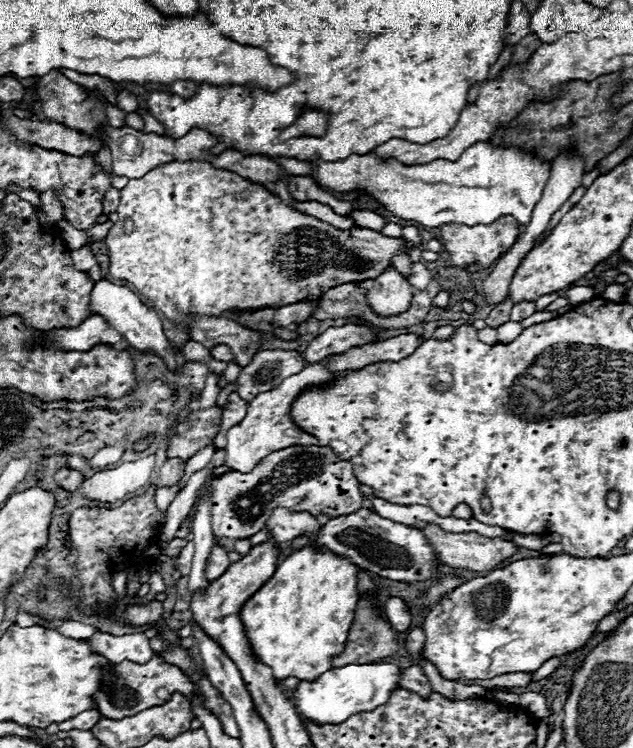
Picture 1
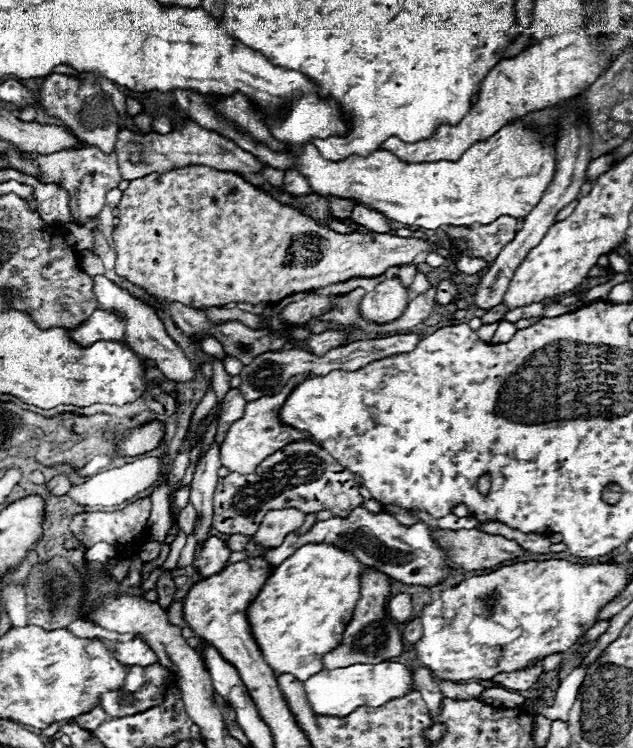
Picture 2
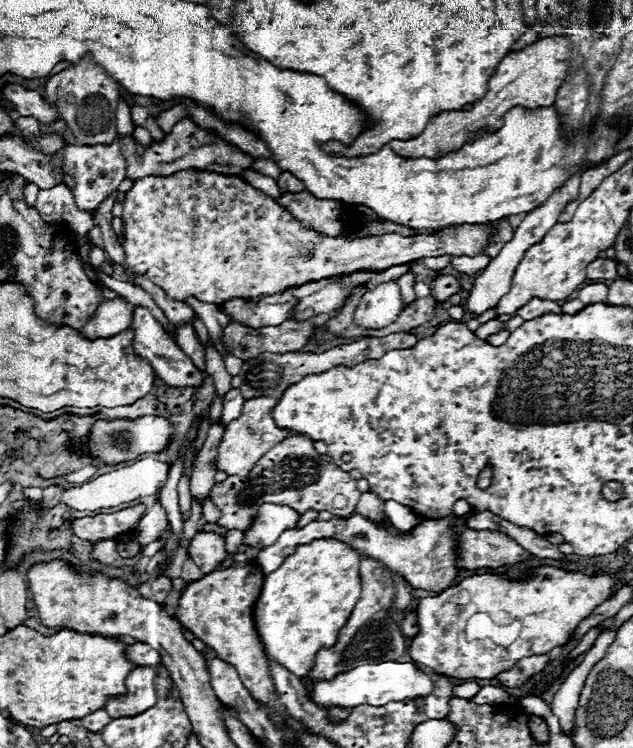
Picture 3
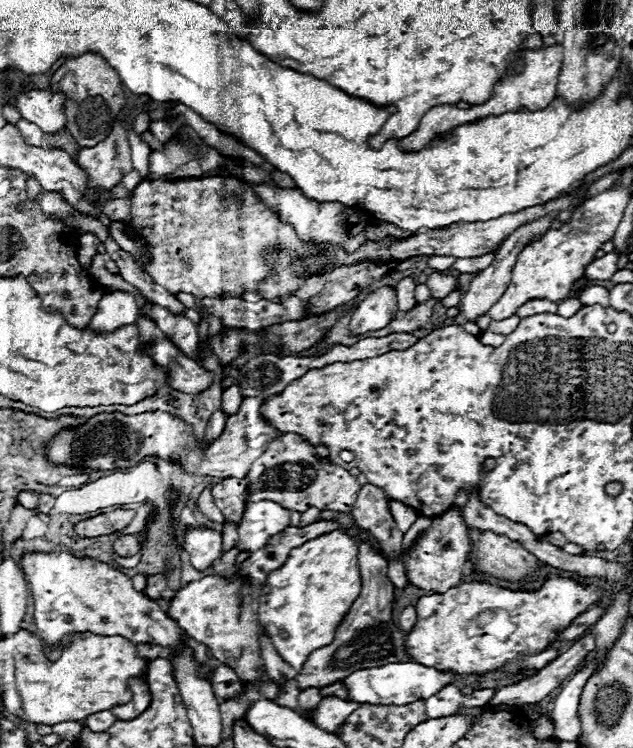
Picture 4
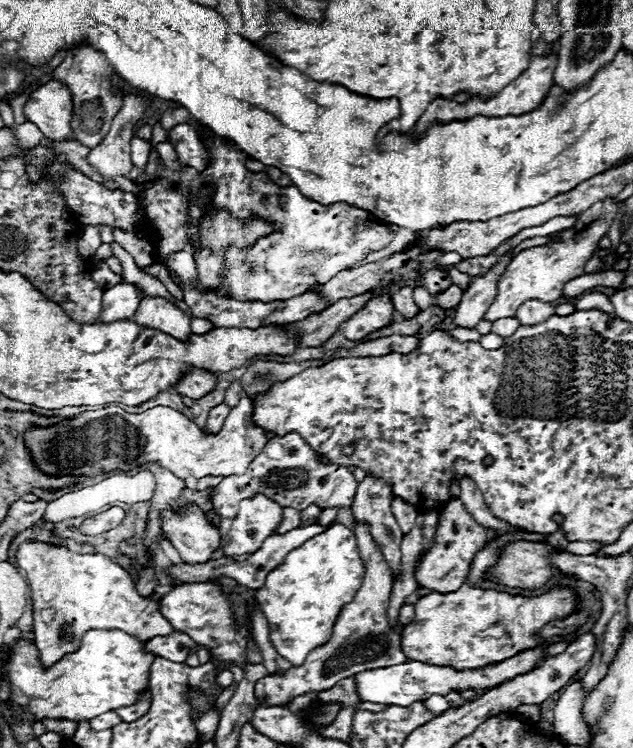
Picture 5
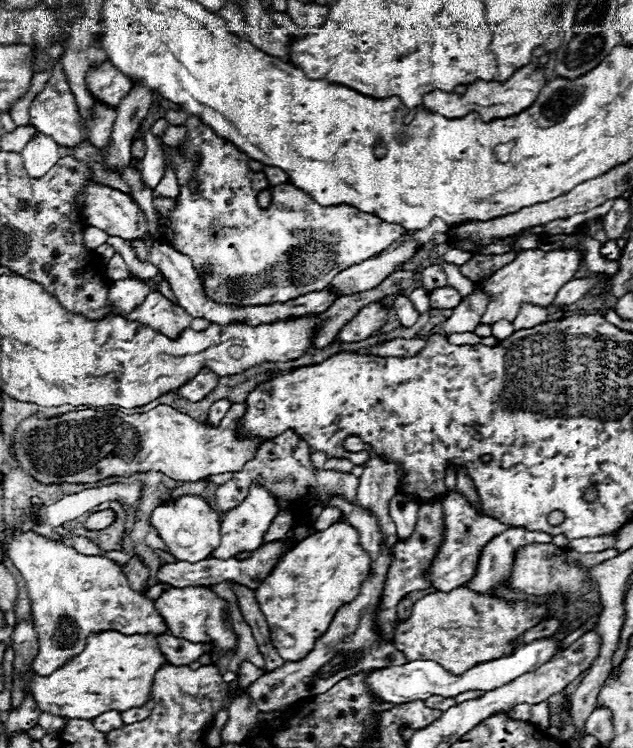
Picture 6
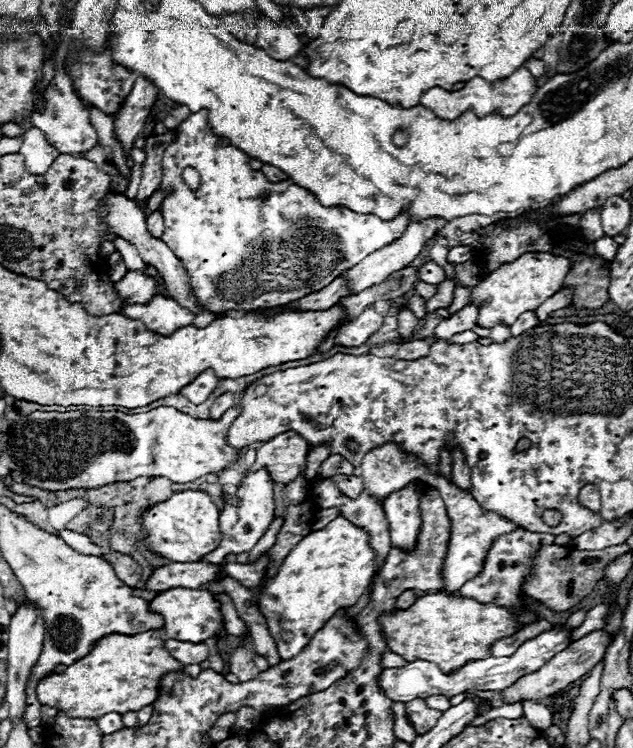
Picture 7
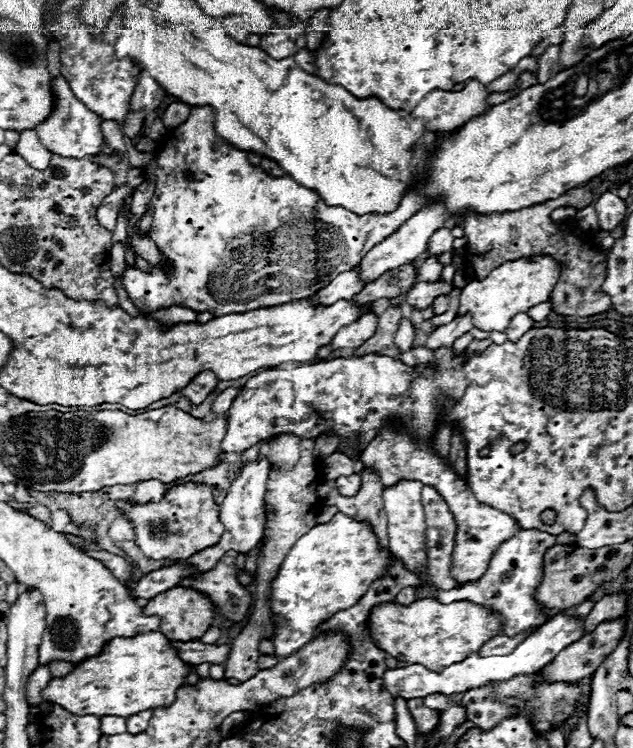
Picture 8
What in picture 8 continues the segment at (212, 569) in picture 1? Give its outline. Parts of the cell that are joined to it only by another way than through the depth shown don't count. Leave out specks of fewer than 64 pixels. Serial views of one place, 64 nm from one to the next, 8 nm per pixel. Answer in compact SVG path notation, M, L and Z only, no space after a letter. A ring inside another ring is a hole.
M192 482L170 488L164 500L160 502L148 504L116 502L116 506L122 508L124 514L130 518L136 530L136 544L140 546L140 550L154 560L160 558L168 558L172 562L188 560L192 554L206 550L208 546L214 546L224 532L224 526L218 520L220 506L214 502L210 488Z

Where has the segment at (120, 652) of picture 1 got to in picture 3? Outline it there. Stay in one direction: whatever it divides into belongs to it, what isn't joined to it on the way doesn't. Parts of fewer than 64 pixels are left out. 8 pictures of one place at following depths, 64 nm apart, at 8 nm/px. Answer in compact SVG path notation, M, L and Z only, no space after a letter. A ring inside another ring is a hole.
M144 642L128 644L126 646L126 658L136 666L156 666L160 662L160 654Z

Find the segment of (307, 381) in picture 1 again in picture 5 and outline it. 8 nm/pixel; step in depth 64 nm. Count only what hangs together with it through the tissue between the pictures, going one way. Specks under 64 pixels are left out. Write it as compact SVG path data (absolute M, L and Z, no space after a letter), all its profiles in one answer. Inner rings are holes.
M244 396L236 408L230 410L222 430L212 436L200 432L184 414L156 406L142 414L128 414L120 408L102 408L82 412L72 420L64 420L50 428L34 428L24 434L26 446L34 462L52 476L98 476L112 470L134 470L148 462L158 462L162 468L174 472L178 478L204 478L204 476L232 476L244 474L250 462L260 454L272 438L266 430L252 424L254 404Z

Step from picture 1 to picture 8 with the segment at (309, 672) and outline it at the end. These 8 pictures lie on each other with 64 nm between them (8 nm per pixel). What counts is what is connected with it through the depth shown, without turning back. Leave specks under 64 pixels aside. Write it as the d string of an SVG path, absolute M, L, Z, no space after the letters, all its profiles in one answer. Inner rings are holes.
M340 512L330 522L314 526L310 532L306 532L292 546L292 550L288 552L286 560L280 566L278 576L272 580L270 610L272 610L272 622L276 626L276 630L272 634L276 656L286 658L286 656L294 654L298 648L302 648L314 636L316 628L322 622L326 622L332 614L358 604L358 600L366 594L368 586L386 572L388 556L390 556L388 550L378 548L378 540L368 522L356 522Z

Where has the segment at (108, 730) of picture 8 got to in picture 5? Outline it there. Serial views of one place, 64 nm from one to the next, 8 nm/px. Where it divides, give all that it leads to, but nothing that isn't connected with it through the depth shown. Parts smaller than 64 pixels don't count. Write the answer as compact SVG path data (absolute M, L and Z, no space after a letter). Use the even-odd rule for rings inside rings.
M104 712L104 714L100 714L100 716L96 716L96 718L92 718L92 720L88 720L88 724L92 726L92 730L108 730L108 728L112 728L112 726L116 726L120 722L120 716L116 714L116 712Z

